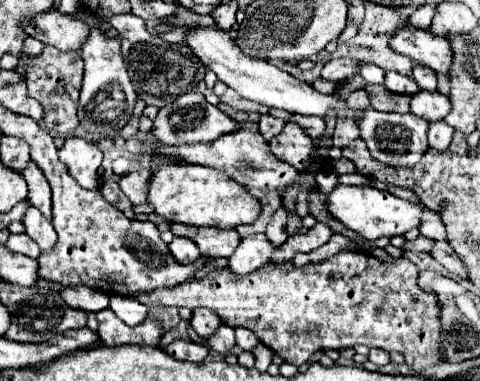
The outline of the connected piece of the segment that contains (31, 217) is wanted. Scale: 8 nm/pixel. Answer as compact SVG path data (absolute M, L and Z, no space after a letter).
M28 206L24 218L22 218L22 224L26 226L26 234L46 252L50 250L54 244L56 244L56 232L54 232L54 226L50 224L50 220L46 216L42 216L38 212L38 208L34 206Z

